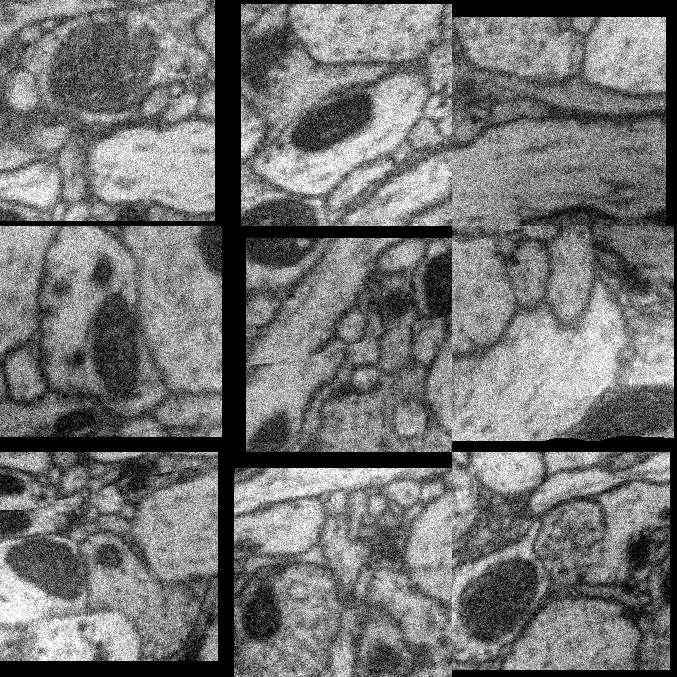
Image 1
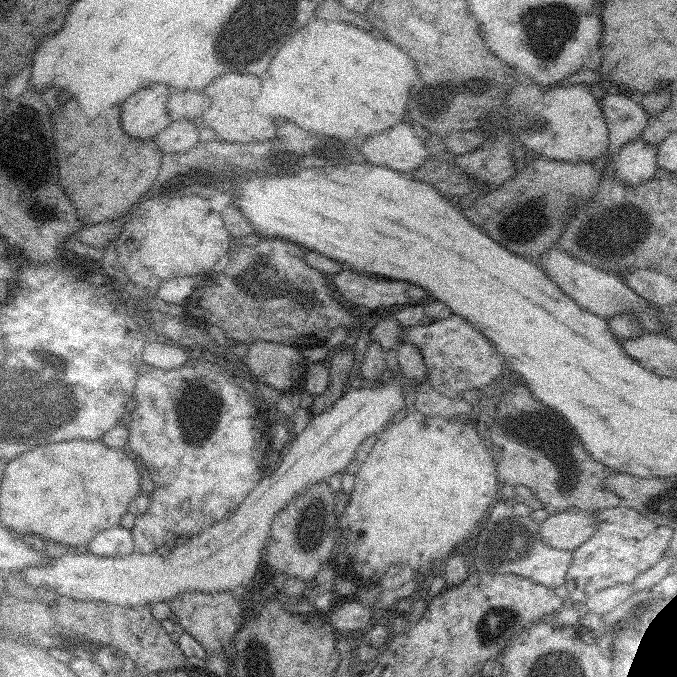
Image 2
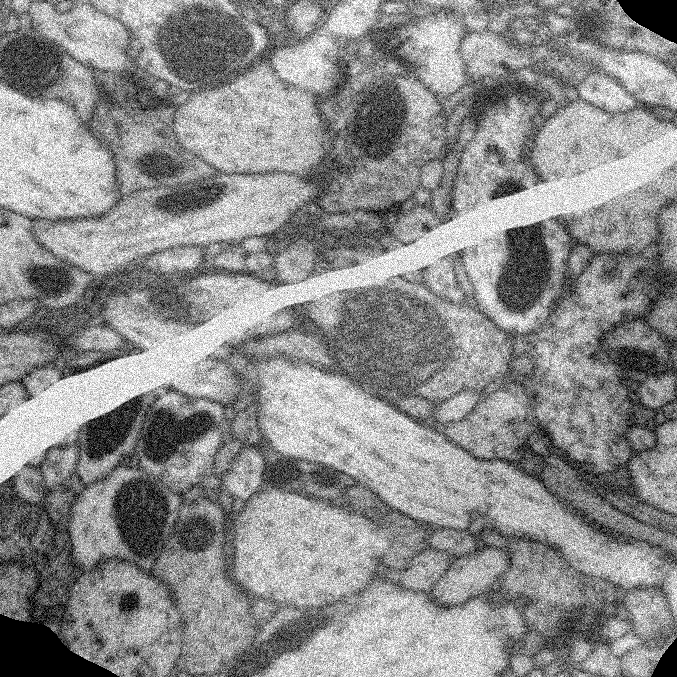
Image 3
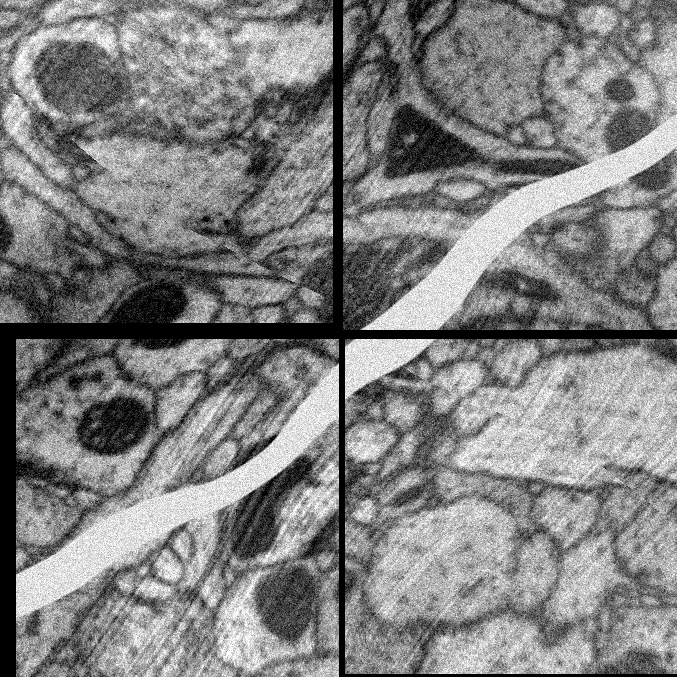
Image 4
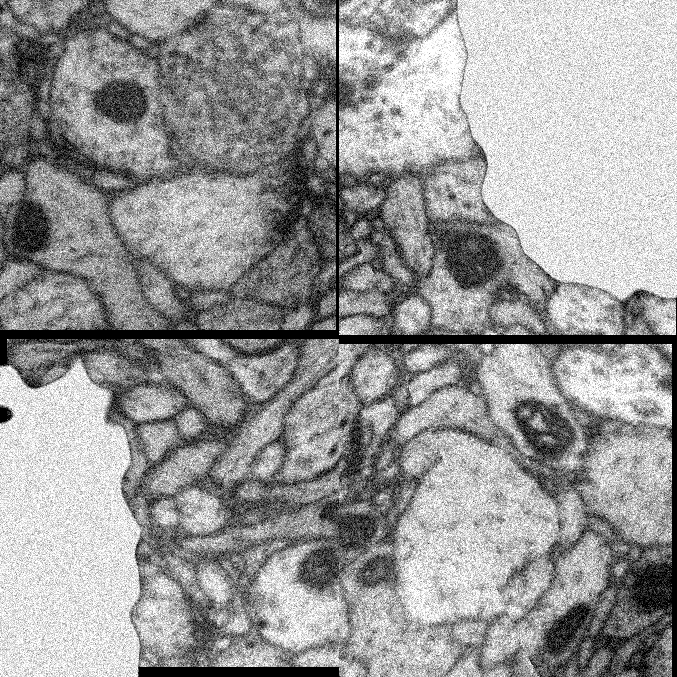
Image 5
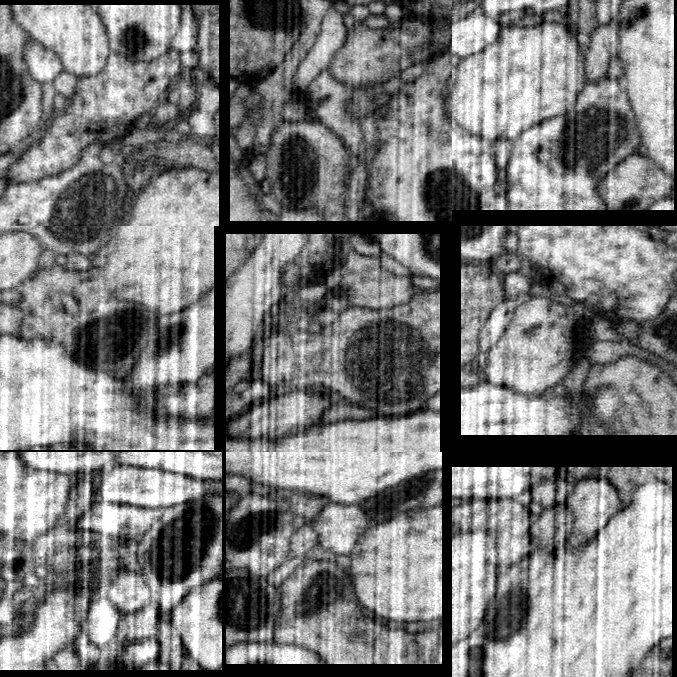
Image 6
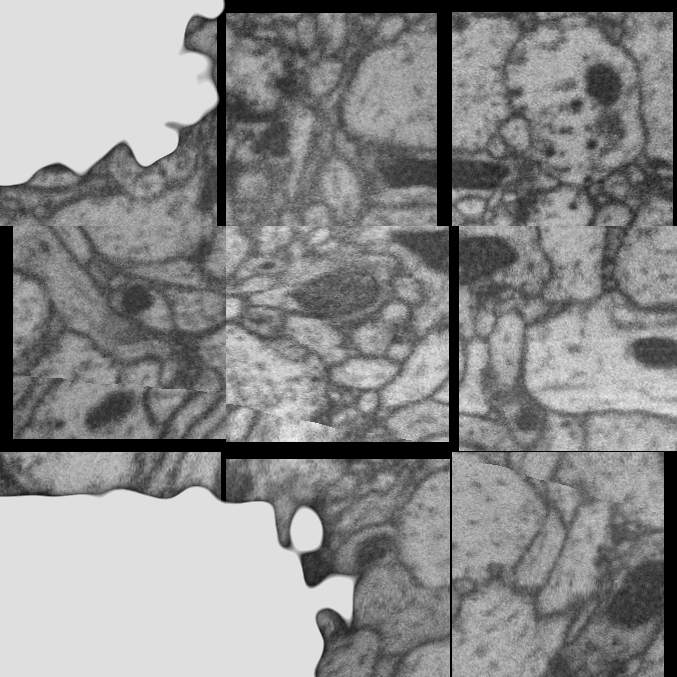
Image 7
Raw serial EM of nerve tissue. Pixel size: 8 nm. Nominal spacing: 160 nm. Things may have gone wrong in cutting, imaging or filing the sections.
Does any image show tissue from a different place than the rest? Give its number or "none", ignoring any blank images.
none

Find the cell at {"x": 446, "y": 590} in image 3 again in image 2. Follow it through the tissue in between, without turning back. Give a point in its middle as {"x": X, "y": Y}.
{"x": 143, "y": 114}

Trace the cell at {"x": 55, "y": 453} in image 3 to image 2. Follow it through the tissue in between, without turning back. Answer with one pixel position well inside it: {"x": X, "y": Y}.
{"x": 675, "y": 116}

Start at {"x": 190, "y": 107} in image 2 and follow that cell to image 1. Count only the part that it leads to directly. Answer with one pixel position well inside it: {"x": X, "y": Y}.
{"x": 529, "y": 272}

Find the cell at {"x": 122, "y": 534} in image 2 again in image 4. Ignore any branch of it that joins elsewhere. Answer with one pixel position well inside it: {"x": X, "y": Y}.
{"x": 539, "y": 3}

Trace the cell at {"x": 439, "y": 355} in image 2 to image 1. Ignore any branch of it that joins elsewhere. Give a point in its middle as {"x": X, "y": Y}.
{"x": 361, "y": 179}

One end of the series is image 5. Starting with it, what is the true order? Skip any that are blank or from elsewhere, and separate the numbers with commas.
5, 7, 4, 1, 3, 6, 2

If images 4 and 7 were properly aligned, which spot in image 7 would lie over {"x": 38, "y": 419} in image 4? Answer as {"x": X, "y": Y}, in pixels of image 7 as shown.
{"x": 38, "y": 418}

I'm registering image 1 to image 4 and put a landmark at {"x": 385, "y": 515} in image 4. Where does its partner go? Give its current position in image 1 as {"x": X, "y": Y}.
{"x": 130, "y": 500}

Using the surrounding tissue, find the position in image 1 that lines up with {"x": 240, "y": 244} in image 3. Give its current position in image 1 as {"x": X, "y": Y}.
{"x": 430, "y": 119}

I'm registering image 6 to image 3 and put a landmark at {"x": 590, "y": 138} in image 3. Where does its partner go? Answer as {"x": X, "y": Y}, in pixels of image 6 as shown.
{"x": 484, "y": 82}

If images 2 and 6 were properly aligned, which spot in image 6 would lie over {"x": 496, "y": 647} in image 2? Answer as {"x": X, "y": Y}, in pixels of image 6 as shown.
{"x": 55, "y": 110}

